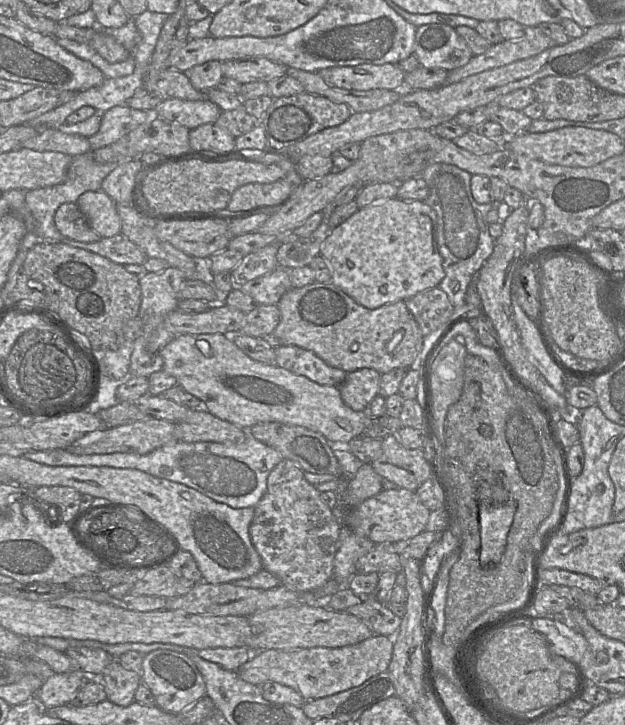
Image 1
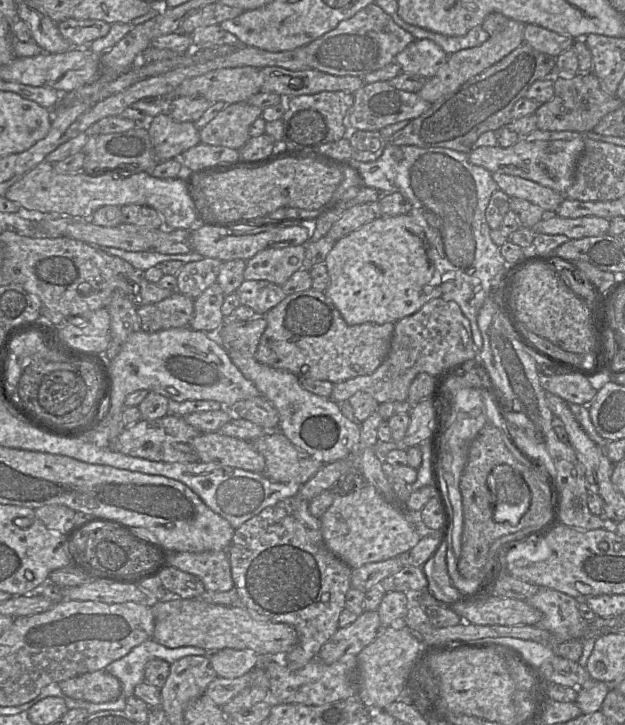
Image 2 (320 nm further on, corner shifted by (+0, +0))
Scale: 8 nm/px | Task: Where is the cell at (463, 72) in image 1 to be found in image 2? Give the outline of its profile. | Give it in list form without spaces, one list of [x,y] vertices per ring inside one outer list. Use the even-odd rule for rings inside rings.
[[[388,82],[365,84],[355,91],[354,105],[347,117],[348,134],[350,131],[380,131],[382,128],[400,121],[411,121],[425,113],[431,103],[423,100],[418,93],[398,90]]]

